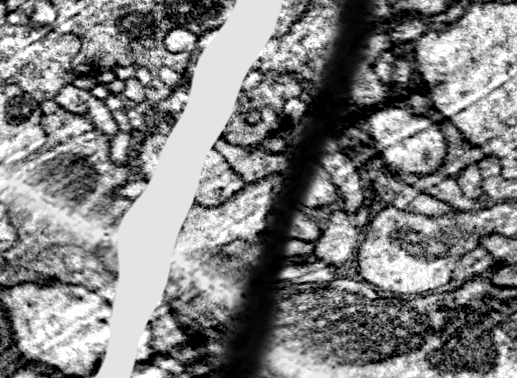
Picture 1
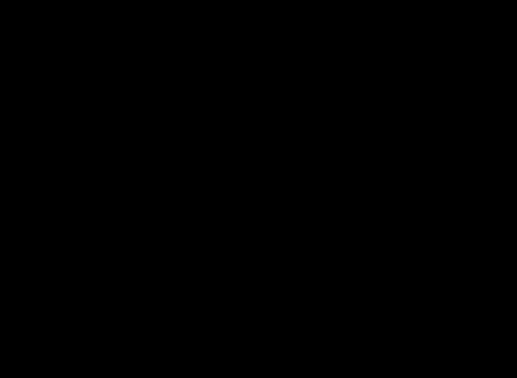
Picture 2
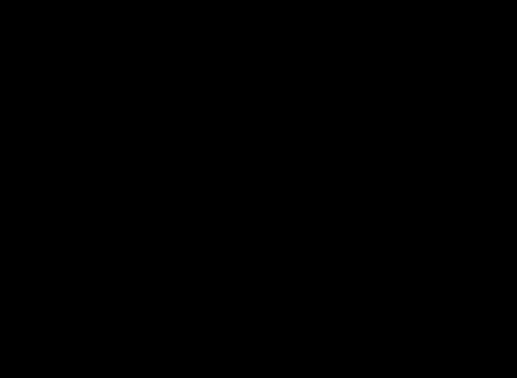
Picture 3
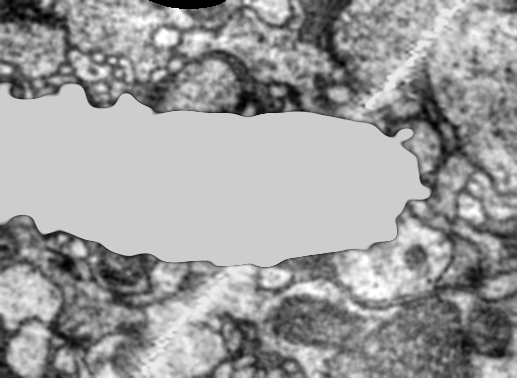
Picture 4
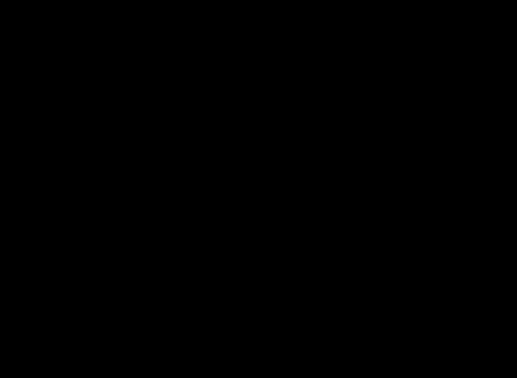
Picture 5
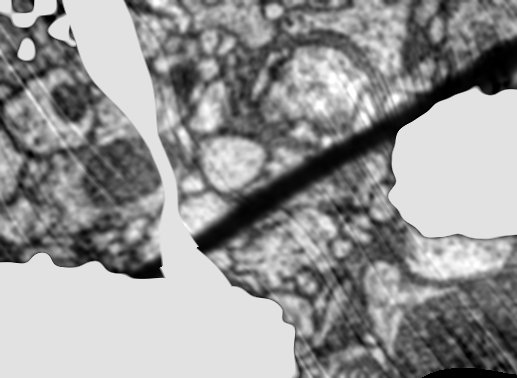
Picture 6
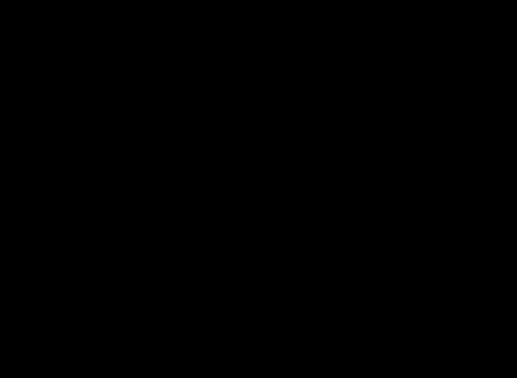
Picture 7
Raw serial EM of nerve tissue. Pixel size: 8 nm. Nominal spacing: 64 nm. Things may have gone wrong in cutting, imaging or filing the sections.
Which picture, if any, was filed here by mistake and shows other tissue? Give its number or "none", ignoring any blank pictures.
none

